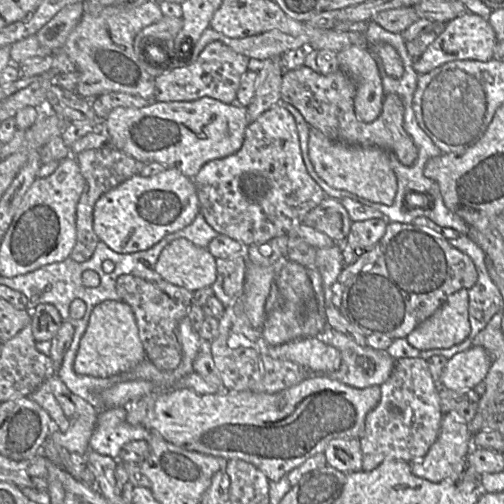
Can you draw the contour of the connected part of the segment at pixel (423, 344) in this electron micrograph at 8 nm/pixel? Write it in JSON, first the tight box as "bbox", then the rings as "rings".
{"bbox":[406,289,470,350],"rings":[[[460,289],[428,319],[411,331],[406,339],[420,350],[448,349],[463,342],[470,334],[469,289]]]}

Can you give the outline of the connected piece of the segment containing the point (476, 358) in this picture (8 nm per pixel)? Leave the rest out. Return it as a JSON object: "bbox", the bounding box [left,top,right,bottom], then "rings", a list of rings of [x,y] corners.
{"bbox":[439,346,492,391],"rings":[[[471,346],[448,359],[439,386],[454,391],[471,390],[483,382],[492,360],[481,346]]]}

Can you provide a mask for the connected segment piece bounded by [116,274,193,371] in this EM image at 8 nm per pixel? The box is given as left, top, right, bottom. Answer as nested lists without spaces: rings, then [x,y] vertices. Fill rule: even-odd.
[[[121,275],[116,280],[116,291],[120,301],[129,305],[134,313],[145,358],[160,371],[173,371],[181,363],[183,351],[178,339],[178,324],[187,315],[192,304],[193,292],[164,280],[147,281],[137,276]]]

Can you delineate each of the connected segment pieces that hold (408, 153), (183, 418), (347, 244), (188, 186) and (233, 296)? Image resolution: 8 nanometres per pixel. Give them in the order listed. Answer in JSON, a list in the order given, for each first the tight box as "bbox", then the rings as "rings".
[{"bbox":[281,66,418,166],"rings":[[[300,66],[285,72],[281,84],[281,101],[295,107],[310,126],[332,141],[350,146],[377,147],[393,153],[401,164],[411,166],[418,156],[418,149],[404,128],[404,106],[395,94],[384,96],[379,116],[371,123],[361,122],[354,110],[356,86],[341,69],[330,73],[317,73]]]},{"bbox":[126,374,381,481],"rings":[[[313,374],[300,383],[277,393],[251,391],[223,391],[199,395],[191,389],[178,389],[159,395],[155,400],[151,419],[145,411],[127,406],[126,421],[154,430],[167,442],[188,451],[223,458],[240,459],[260,469],[269,481],[278,481],[308,458],[323,453],[333,439],[359,438],[365,426],[367,414],[376,407],[381,398],[380,385],[358,389],[346,385],[328,375]]]},{"bbox":[341,218,388,264],"rings":[[[384,218],[353,222],[347,238],[341,243],[344,264],[355,263],[375,247],[385,234],[388,223]]]},{"bbox":[93,169,199,254],"rings":[[[176,169],[151,176],[136,175],[103,194],[93,209],[93,230],[100,242],[119,254],[150,249],[165,236],[193,222],[199,200],[193,179]]]},{"bbox":[211,256,246,307],"rings":[[[246,256],[216,259],[217,277],[211,286],[216,296],[227,307],[243,295]]]}]

